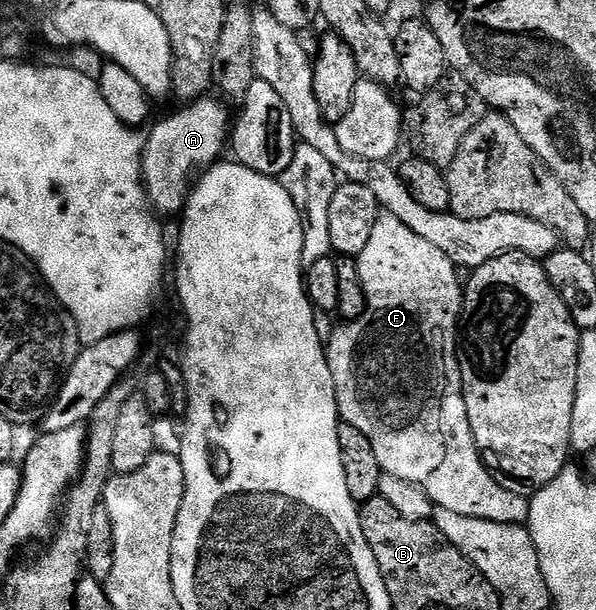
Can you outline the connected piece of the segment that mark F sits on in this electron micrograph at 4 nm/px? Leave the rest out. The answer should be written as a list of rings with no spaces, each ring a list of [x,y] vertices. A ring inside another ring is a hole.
[[[386,212],[380,213],[377,224],[373,224],[373,233],[369,235],[369,244],[365,244],[365,252],[357,255],[357,261],[361,280],[365,284],[365,292],[367,293],[367,310],[356,322],[344,321],[342,324],[336,325],[330,342],[325,346],[329,372],[333,376],[333,388],[339,405],[340,419],[353,424],[353,428],[357,428],[363,435],[369,436],[369,444],[373,444],[373,452],[377,452],[377,460],[384,473],[392,474],[401,480],[420,486],[438,509],[457,512],[461,516],[493,520],[501,524],[524,525],[531,511],[530,501],[526,497],[522,498],[521,495],[514,494],[511,490],[506,490],[498,482],[500,479],[487,469],[484,455],[481,453],[479,445],[475,443],[475,437],[469,424],[465,396],[463,395],[463,377],[459,371],[459,336],[464,287],[461,285],[461,278],[459,282],[458,276],[455,275],[457,273],[455,263],[449,260],[449,256],[445,256],[445,252],[441,252],[441,248],[433,248],[433,244],[429,244],[429,240],[417,236],[417,232],[405,228],[405,224],[401,224],[401,220],[397,220],[397,216]]]

